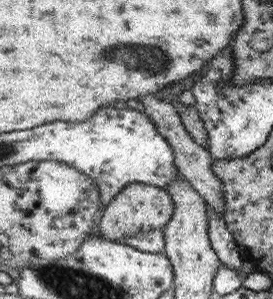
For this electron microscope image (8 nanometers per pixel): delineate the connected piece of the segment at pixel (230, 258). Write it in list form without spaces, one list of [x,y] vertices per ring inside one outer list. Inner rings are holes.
[[[206,204],[206,215],[209,218],[210,241],[220,255],[222,265],[230,269],[240,268],[244,259],[237,249],[238,243],[229,232],[226,222],[208,204]]]

